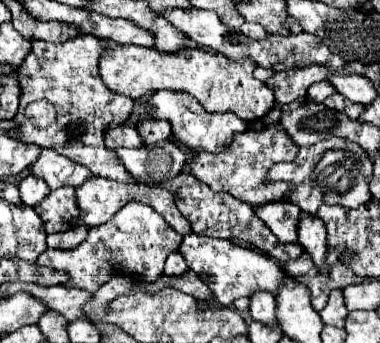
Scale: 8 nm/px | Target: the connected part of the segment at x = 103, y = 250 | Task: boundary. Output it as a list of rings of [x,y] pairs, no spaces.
[[[128,203],[124,205],[110,223],[94,227],[88,237],[74,249],[46,249],[38,257],[38,265],[62,269],[68,273],[68,287],[78,287],[84,291],[98,291],[112,275],[140,275],[154,281],[164,271],[164,261],[172,251],[178,251],[182,235],[174,233],[172,227],[148,205]]]

